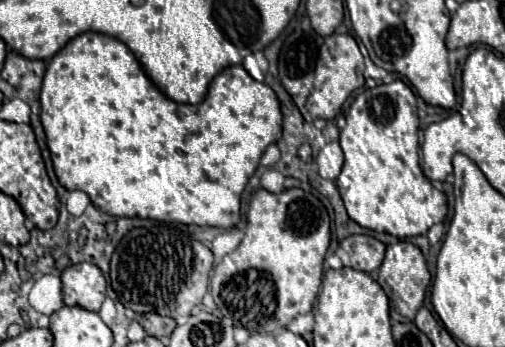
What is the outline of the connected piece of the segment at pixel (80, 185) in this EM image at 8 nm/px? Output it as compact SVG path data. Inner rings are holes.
M85 32L75 36L67 46L63 46L51 60L43 78L43 88L41 88L41 124L45 128L45 136L47 136L47 146L51 150L51 160L53 160L53 168L55 174L59 178L59 182L67 188L67 190L83 190L85 194L89 194L93 206L97 206L99 210L117 217L139 217L151 218L164 223L176 223L177 228L181 228L185 234L189 234L192 238L203 238L208 235L210 226L210 243L206 243L211 249L211 242L215 236L219 236L222 228L233 228L239 222L239 194L243 192L243 186L249 182L249 178L253 176L259 158L263 154L263 150L277 142L281 138L281 110L279 110L279 100L275 96L275 92L253 80L245 68L239 66L229 66L223 72L219 72L211 84L209 84L209 92L205 96L203 102L191 106L191 104L177 104L173 100L169 100L165 94L161 94L157 90L157 86L147 78L147 74L143 72L141 64L137 62L137 58L133 56L133 52L119 40L99 34L99 32Z

